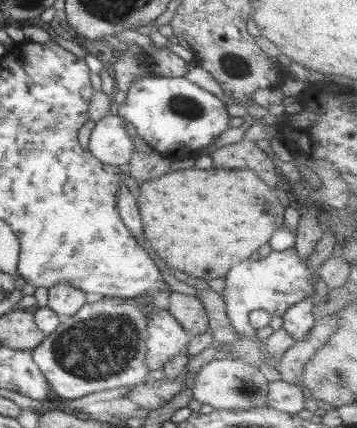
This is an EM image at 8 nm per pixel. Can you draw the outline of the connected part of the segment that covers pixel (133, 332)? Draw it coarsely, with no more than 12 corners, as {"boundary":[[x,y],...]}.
{"boundary":[[103,298],[33,350],[54,398],[149,381],[153,303]]}

